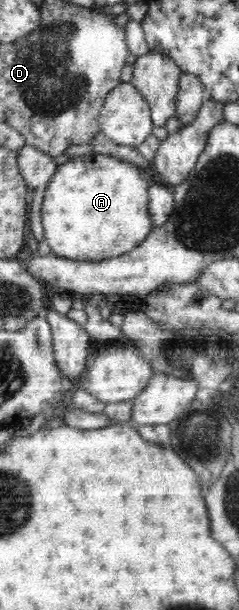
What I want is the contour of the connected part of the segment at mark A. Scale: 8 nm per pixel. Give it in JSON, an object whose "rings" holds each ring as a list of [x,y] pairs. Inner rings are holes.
{"rings":[[[97,153],[71,157],[57,166],[45,188],[41,208],[44,240],[53,254],[67,259],[94,262],[126,254],[154,229],[149,215],[150,185],[147,173],[135,164]]]}

